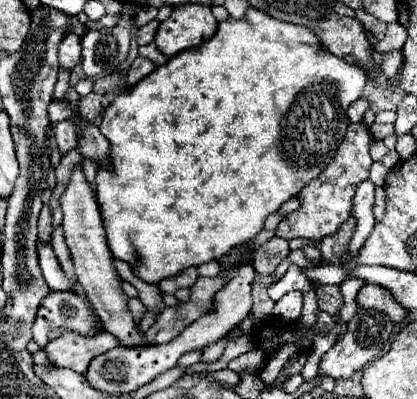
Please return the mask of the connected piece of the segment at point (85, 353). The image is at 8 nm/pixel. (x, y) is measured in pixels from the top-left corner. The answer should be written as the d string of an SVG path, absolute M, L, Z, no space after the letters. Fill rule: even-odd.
M66 330L58 338L50 340L44 350L54 366L64 366L82 374L92 358L116 346L120 346L120 340L110 332L102 332L98 336L80 336L74 330Z

